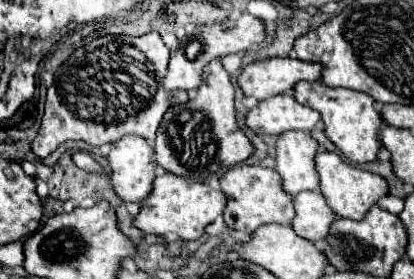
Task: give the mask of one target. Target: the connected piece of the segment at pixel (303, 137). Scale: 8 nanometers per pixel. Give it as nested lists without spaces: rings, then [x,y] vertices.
[[[288,131],[278,137],[276,171],[284,181],[284,191],[296,195],[300,191],[320,189],[320,175],[314,163],[318,147],[318,141],[308,131]]]

